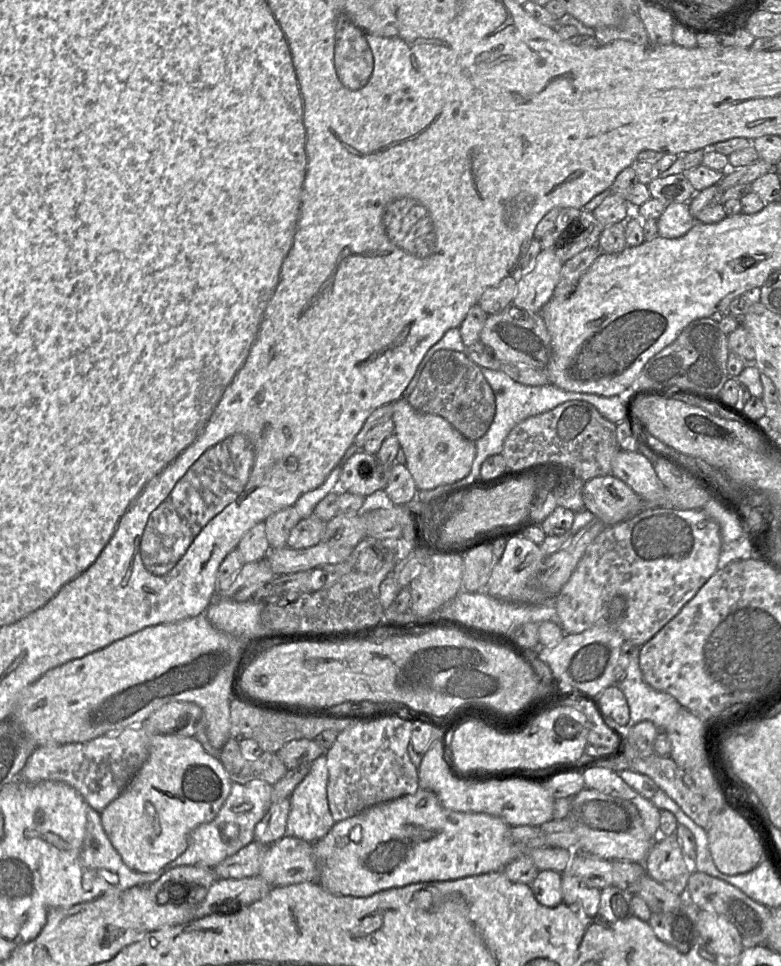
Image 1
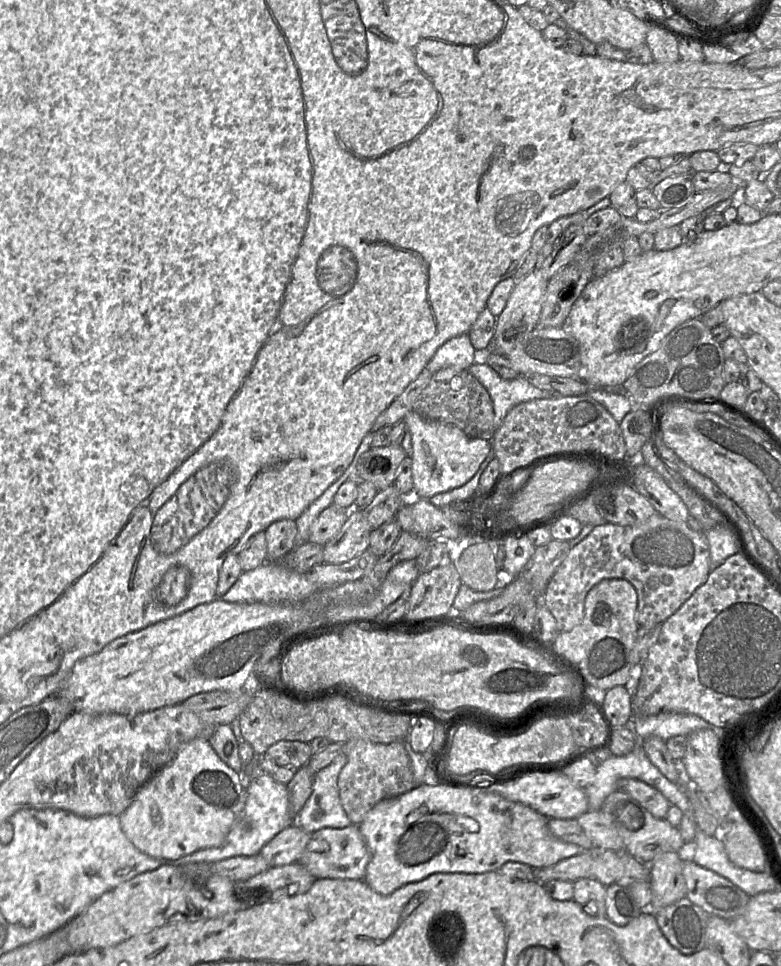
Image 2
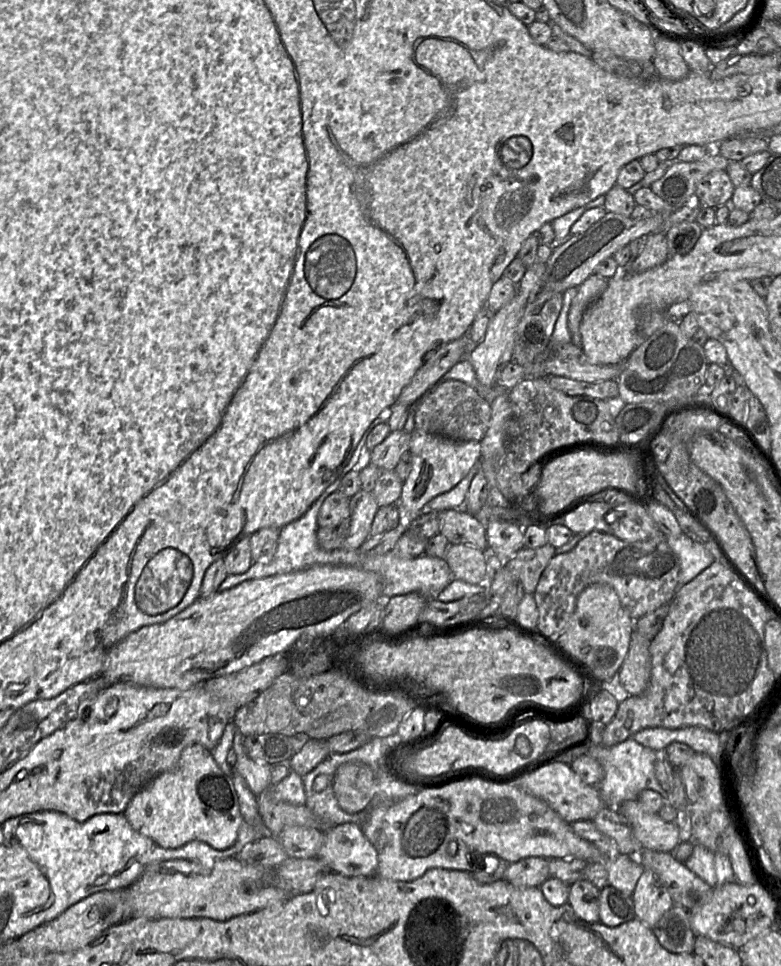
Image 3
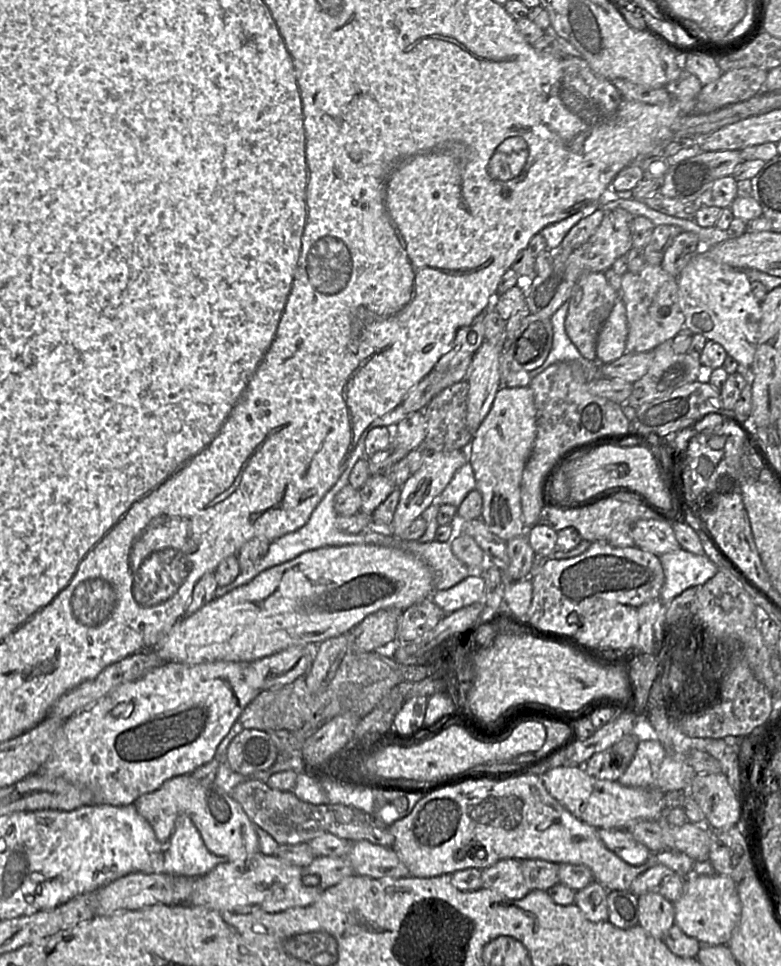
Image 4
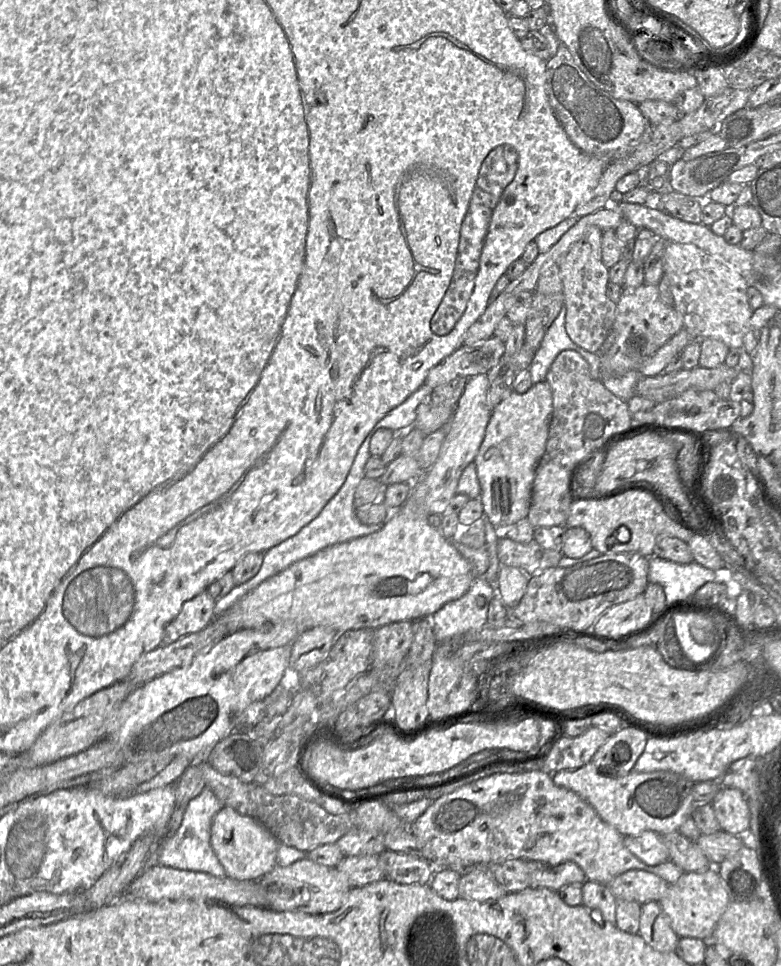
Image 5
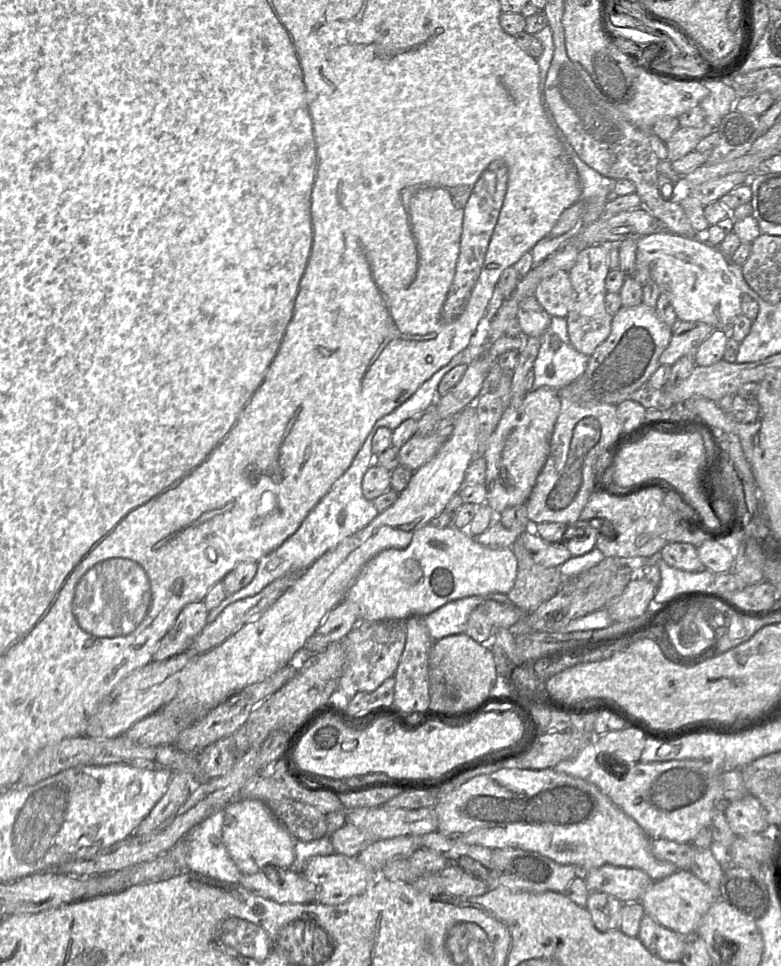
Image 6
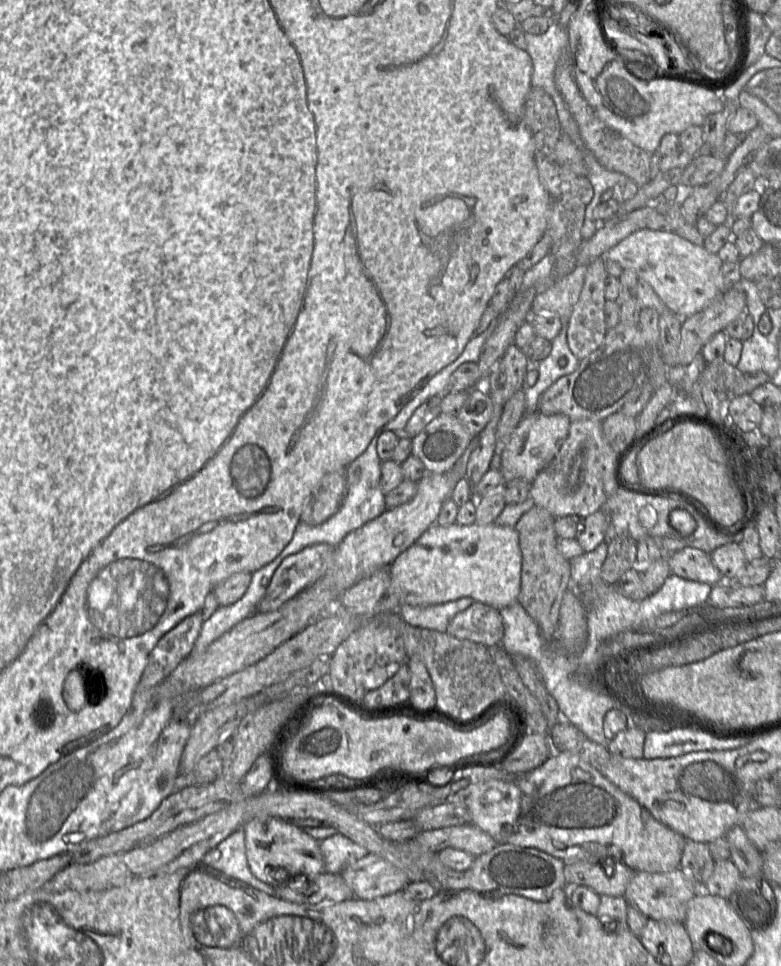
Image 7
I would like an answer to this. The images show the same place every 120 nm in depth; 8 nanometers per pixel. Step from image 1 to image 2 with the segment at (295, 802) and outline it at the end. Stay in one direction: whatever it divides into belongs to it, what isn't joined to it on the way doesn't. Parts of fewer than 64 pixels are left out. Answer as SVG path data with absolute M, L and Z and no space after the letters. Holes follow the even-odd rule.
M342 754L314 776L311 794L302 809L293 815L293 824L312 834L323 828L341 829L352 824L340 803L337 779L347 763Z

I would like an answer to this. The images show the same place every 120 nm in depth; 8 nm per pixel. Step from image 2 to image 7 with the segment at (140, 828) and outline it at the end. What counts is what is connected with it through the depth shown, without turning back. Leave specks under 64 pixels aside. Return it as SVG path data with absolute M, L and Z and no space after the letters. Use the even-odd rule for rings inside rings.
M276 818L253 819L242 830L248 866L260 881L282 887L298 875L319 875L325 872L319 841L307 835L302 828Z

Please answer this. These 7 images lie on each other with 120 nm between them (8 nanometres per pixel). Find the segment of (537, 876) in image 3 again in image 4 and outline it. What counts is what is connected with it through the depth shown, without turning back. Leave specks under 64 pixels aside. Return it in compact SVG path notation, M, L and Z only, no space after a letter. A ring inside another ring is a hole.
M504 859L482 871L482 888L489 888L509 899L521 899L530 892L522 871L524 860Z

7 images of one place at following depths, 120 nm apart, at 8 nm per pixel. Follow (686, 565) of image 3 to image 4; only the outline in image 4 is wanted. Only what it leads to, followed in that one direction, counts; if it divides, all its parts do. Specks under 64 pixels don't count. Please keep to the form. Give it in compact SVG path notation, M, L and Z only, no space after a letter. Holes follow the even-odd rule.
M682 548L659 558L664 571L659 599L667 606L682 592L703 585L719 571L706 555L696 555Z

